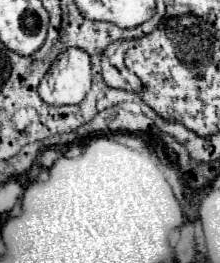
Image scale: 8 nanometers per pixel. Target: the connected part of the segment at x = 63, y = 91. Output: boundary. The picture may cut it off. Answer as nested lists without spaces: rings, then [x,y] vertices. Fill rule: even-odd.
[[[70,47],[58,55],[44,79],[38,93],[50,105],[78,105],[90,89],[90,57],[84,49]]]

